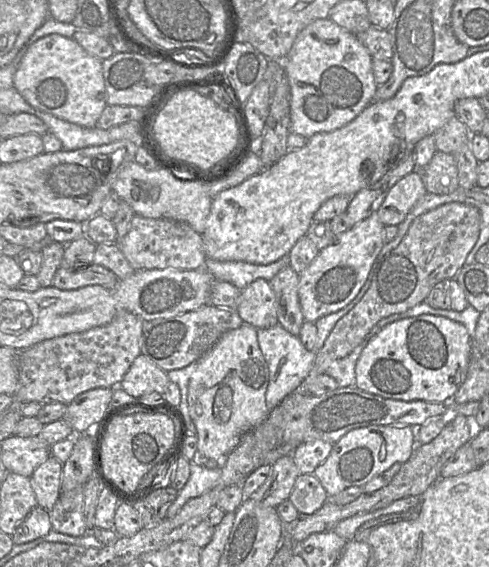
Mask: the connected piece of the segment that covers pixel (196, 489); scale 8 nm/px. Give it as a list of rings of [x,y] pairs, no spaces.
[[[192,459],[190,461],[190,477],[185,486],[178,491],[176,499],[167,510],[166,517],[173,518],[187,501],[220,485],[221,475],[221,467],[209,469],[199,464],[197,459]]]

